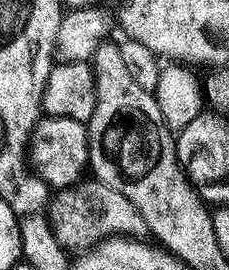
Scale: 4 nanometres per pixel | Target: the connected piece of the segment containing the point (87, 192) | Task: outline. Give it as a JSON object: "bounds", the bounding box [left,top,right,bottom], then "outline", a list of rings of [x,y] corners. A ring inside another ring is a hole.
{"bounds":[51,181,148,253],"outline":[[[80,181],[74,187],[64,187],[55,195],[51,211],[52,226],[59,238],[59,244],[71,253],[86,253],[105,239],[130,237],[139,241],[148,234],[141,213],[117,189],[98,181]]]}

